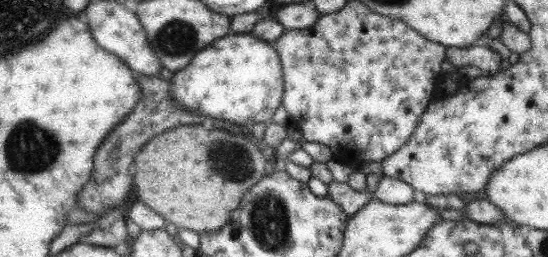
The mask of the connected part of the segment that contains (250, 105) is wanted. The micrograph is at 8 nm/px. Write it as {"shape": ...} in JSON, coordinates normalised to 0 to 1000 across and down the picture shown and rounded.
{"shape":[[[418,128],[405,148],[396,148],[369,195],[356,202],[347,233],[328,272],[314,284],[308,327],[308,389],[352,451],[387,459],[387,467],[409,467],[420,482],[443,498],[467,482],[487,479],[495,467],[504,416],[513,405],[516,362],[516,307],[511,230],[493,167],[478,148],[467,148],[464,132]]]}

